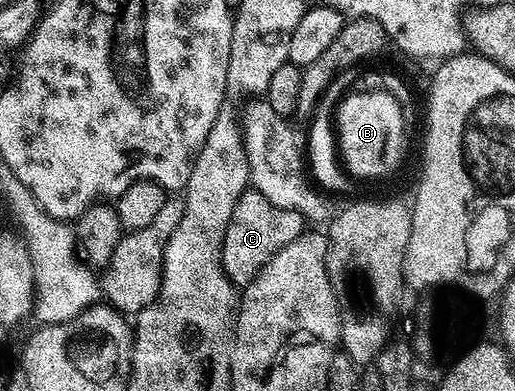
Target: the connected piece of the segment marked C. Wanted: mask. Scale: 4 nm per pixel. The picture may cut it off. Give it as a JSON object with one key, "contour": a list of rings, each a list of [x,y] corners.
{"contour":[[[246,189],[235,205],[235,211],[231,213],[227,235],[223,235],[223,271],[227,271],[234,287],[250,285],[259,271],[263,271],[263,267],[267,267],[267,263],[271,263],[271,259],[275,259],[275,255],[279,255],[279,251],[287,247],[287,243],[299,239],[306,229],[306,219],[299,215],[299,211],[275,207],[271,199],[267,199],[256,189]]]}

